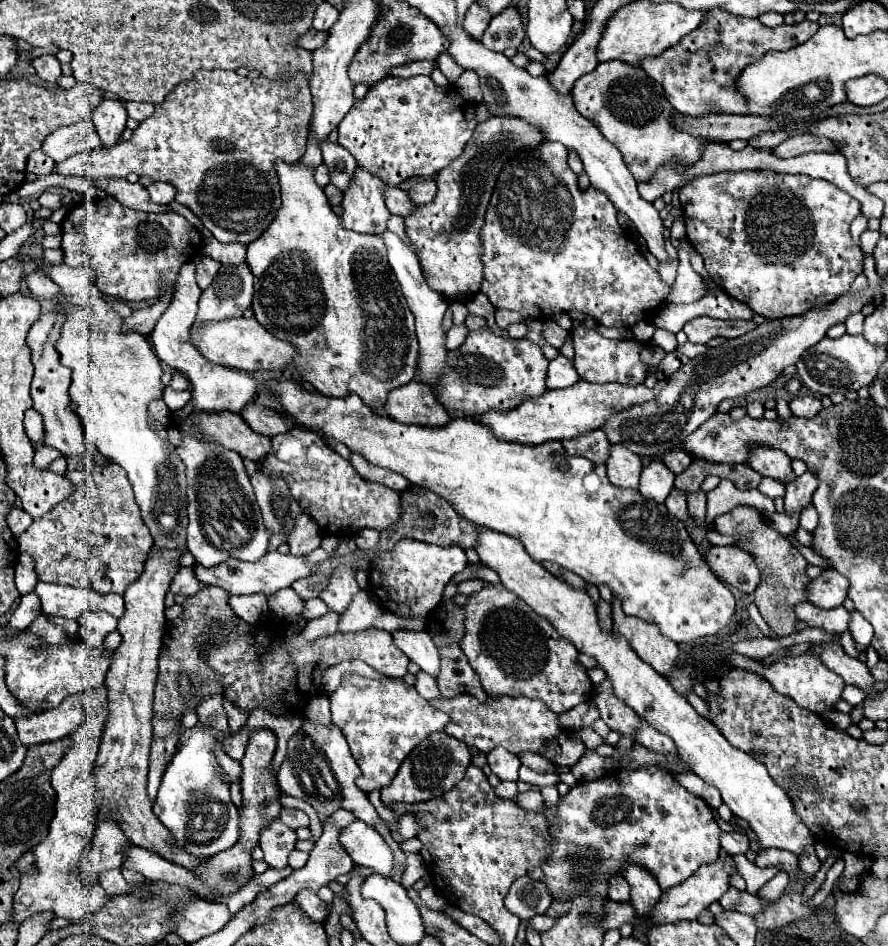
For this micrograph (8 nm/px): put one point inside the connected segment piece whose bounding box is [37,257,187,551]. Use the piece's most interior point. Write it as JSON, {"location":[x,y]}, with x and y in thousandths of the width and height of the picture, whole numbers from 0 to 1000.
{"location":[131,396]}

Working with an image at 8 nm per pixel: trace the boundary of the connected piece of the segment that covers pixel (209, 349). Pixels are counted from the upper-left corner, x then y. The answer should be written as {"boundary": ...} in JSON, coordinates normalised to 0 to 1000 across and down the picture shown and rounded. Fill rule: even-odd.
{"boundary":[[[253,337],[244,341],[231,341],[224,346],[217,346],[215,350],[217,365],[226,371],[231,379],[244,386],[262,388],[269,392],[292,392],[292,390],[319,390],[330,384],[330,375],[334,375],[334,367],[312,358],[305,354],[296,344],[289,341],[289,337]]]}

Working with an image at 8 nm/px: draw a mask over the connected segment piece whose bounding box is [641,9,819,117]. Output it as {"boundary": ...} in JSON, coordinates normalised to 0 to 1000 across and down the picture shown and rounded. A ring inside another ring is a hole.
{"boundary":[[[803,10],[796,12],[789,26],[771,37],[760,50],[751,52],[747,58],[735,62],[724,62],[722,73],[740,88],[744,88],[751,107],[762,113],[765,119],[771,122],[792,122],[801,119],[801,113],[812,115],[812,119],[834,119],[839,117],[839,105],[828,98],[828,81],[834,77],[843,67],[852,64],[864,54],[884,54],[895,48],[907,45],[918,33],[922,24],[902,22],[893,26],[877,26],[877,29],[861,29],[855,20],[841,20],[821,16],[819,12]]]}

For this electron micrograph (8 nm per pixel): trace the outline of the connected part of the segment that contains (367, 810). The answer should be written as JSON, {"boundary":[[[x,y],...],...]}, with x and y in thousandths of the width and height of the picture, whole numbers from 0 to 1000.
{"boundary":[[[341,762],[339,773],[334,773],[325,781],[323,802],[319,804],[319,809],[312,817],[312,826],[321,840],[346,847],[357,857],[361,868],[366,868],[380,855],[391,855],[391,857],[398,857],[398,862],[404,868],[411,868],[413,872],[431,870],[429,864],[425,862],[422,853],[416,849],[413,838],[409,838],[400,830],[400,823],[404,819],[407,819],[404,809],[400,807],[400,802],[393,794],[393,788],[391,788],[389,779],[384,777],[382,768],[377,768],[377,766],[366,768],[359,764]]]}

